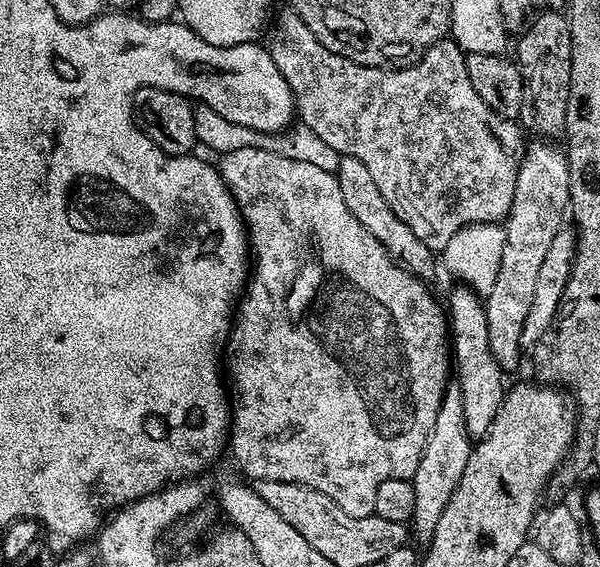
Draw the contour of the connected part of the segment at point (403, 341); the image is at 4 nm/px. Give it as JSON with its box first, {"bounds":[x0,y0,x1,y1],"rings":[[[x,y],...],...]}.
{"bounds":[219,148,451,517],"rings":[[[261,148],[235,149],[234,152],[222,154],[219,161],[221,161],[221,163],[219,162],[219,170],[223,181],[228,185],[229,192],[232,193],[234,199],[237,200],[237,207],[240,209],[241,217],[245,221],[252,259],[251,274],[248,276],[243,288],[243,294],[236,304],[231,330],[227,336],[227,344],[229,343],[229,375],[233,378],[233,387],[231,383],[231,447],[233,443],[233,455],[237,458],[237,463],[241,466],[242,473],[250,475],[250,477],[245,476],[250,480],[270,479],[271,481],[283,481],[284,483],[298,483],[323,493],[323,497],[331,497],[331,501],[335,501],[335,505],[339,505],[339,509],[343,509],[343,513],[347,513],[351,517],[372,515],[373,506],[375,505],[375,493],[378,491],[379,485],[383,485],[383,481],[391,481],[392,479],[412,480],[415,469],[419,469],[419,457],[423,453],[427,437],[435,425],[435,417],[441,404],[441,398],[445,396],[446,386],[451,379],[451,351],[447,346],[446,312],[443,310],[442,304],[440,307],[437,304],[436,297],[429,292],[430,284],[426,280],[418,279],[406,267],[401,266],[397,260],[392,259],[385,246],[375,237],[371,237],[371,233],[367,233],[367,229],[363,229],[363,225],[359,225],[359,220],[351,214],[351,209],[347,209],[347,204],[343,202],[343,189],[339,189],[339,181],[336,174],[319,169],[318,166],[311,165],[310,162],[292,160],[291,157],[281,156],[279,153],[269,152],[267,149]]]}

